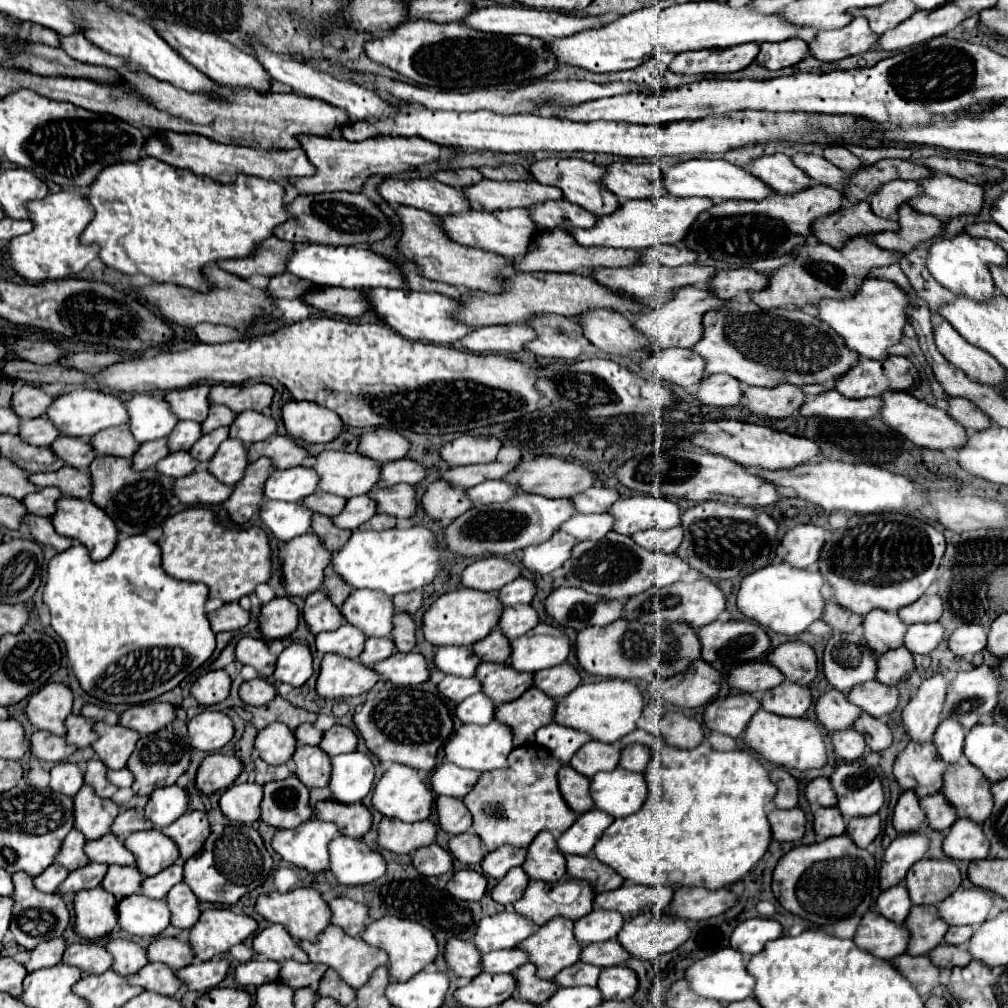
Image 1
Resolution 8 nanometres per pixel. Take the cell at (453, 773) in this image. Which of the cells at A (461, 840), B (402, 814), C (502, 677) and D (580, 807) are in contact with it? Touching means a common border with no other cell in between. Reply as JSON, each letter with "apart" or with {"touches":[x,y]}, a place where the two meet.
{"A":"apart","B":{"touches":[431,788]},"C":"apart","D":"apart"}

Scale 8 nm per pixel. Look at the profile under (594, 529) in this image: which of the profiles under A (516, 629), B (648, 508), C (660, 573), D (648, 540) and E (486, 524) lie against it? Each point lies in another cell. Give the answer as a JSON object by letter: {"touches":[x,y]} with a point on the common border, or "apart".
{"A":"apart","B":{"touches":[614,519]},"C":{"touches":[595,540]},"D":"apart","E":{"touches":[565,521]}}

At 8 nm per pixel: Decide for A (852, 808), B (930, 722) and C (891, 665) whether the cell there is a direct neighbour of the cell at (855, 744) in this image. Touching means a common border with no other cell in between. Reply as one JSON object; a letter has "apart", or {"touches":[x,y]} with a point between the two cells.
{"A":{"touches":[850,761]},"B":"apart","C":"apart"}

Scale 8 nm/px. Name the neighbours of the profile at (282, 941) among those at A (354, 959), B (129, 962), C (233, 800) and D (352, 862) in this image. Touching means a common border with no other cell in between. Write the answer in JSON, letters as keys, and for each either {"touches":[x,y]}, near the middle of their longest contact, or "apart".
{"A":{"touches":[303,950]},"B":"apart","C":"apart","D":"apart"}

